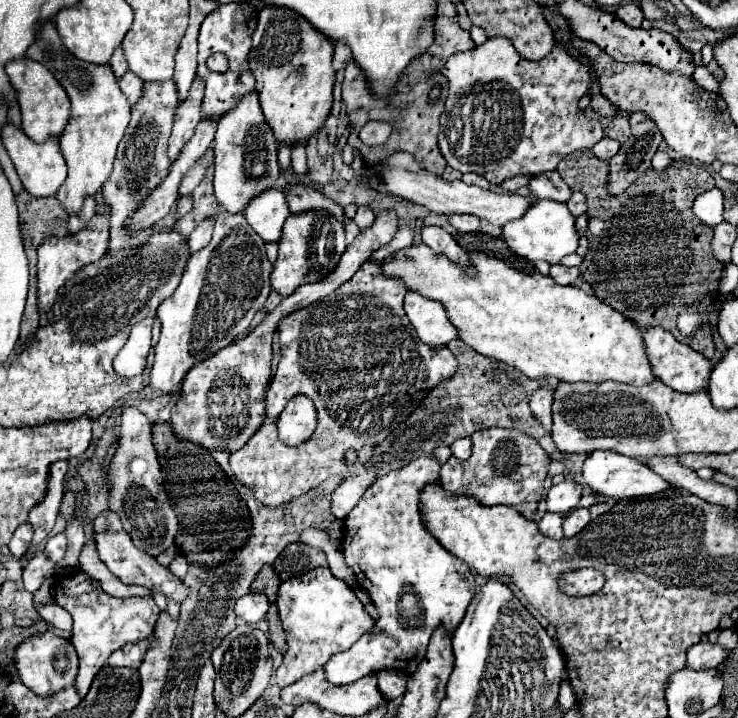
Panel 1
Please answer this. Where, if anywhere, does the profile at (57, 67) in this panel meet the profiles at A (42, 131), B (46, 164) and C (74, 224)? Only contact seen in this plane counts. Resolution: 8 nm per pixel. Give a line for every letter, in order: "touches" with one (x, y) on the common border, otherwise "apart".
A: touches (61, 87)
B: touches (65, 163)
C: touches (82, 205)

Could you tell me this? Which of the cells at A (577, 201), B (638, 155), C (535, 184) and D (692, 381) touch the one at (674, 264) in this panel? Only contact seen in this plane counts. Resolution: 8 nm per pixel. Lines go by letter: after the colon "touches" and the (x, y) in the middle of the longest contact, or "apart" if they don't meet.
A: touches (585, 197)
B: touches (627, 186)
C: touches (564, 181)
D: touches (676, 339)

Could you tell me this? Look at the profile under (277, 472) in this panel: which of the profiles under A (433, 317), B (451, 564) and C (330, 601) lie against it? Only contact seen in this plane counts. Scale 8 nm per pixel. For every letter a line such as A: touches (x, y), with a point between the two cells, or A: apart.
A: touches (415, 329)
B: touches (359, 498)
C: apart

